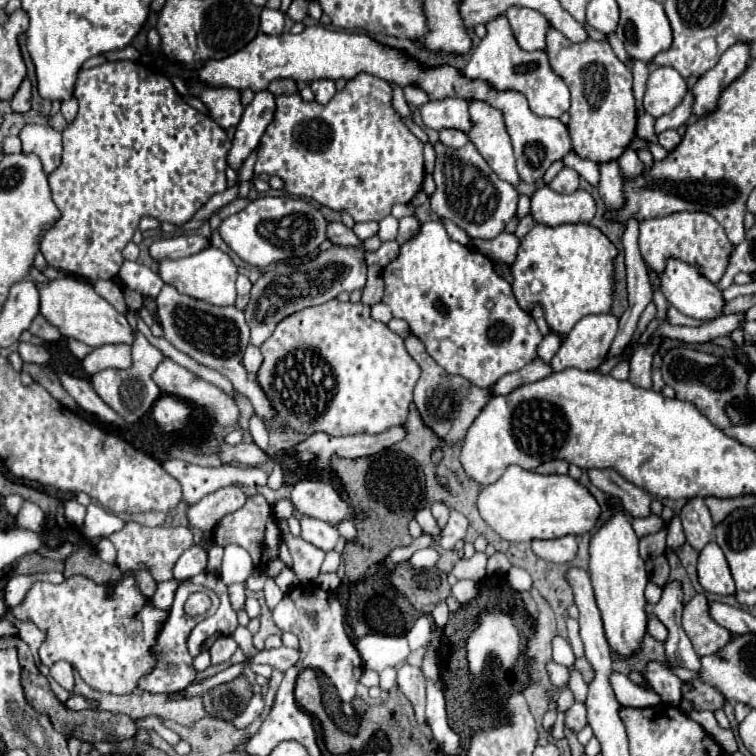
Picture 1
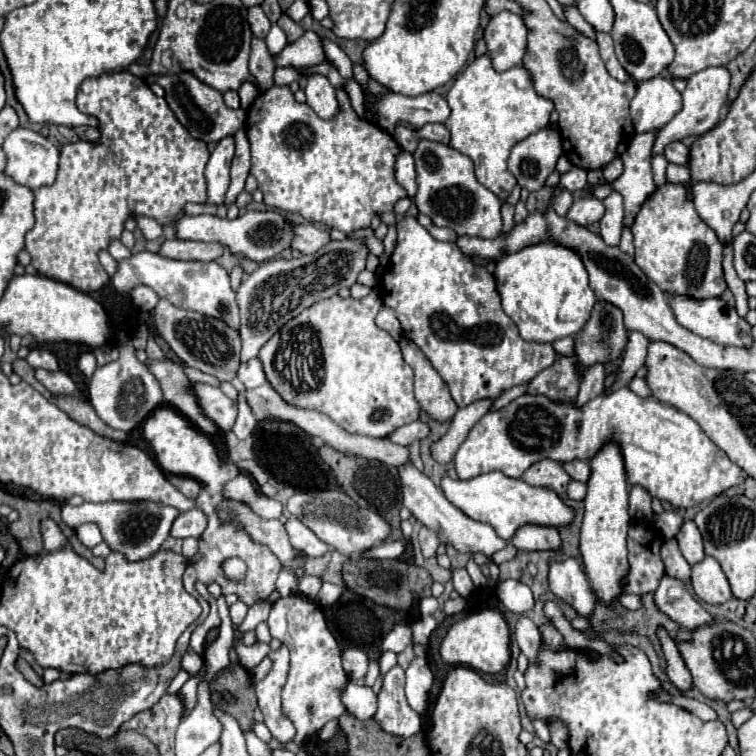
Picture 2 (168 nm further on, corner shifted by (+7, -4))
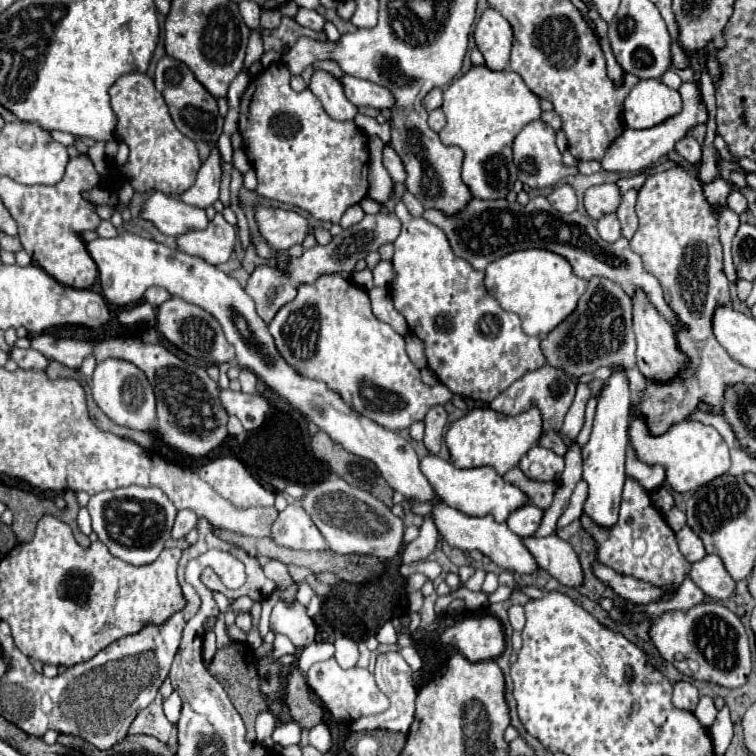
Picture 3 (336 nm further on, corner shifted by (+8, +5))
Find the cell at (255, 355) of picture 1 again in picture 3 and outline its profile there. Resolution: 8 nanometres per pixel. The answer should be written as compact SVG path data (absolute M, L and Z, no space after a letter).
M243 369L241 375L239 375L239 381L241 381L241 391L243 393L255 393L255 389L257 389L257 377L255 377L253 371Z

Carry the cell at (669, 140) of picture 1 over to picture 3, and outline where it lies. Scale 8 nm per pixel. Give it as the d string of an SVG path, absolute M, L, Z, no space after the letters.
M685 135L677 145L675 145L675 151L681 155L681 157L685 157L689 163L699 163L701 161L701 145L693 139L693 137L689 137L689 135Z

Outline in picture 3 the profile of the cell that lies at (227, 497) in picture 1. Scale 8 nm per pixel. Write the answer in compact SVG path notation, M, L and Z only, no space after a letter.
M187 509L185 511L179 511L177 513L177 519L175 519L175 525L173 525L171 537L173 539L183 539L193 527L197 527L197 521L199 521L199 517L195 513L189 513Z

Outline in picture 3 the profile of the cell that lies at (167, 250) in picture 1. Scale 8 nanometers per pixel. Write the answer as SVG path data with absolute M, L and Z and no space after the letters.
M217 213L205 229L187 231L177 237L181 251L201 257L211 265L225 263L235 249L235 227L231 227L221 213Z

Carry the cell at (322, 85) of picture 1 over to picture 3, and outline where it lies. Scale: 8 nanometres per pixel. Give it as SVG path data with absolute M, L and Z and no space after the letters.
M315 71L309 89L319 97L325 111L335 121L353 121L357 115L357 107L347 101L347 97L341 93L341 85L337 85L337 79L331 73Z

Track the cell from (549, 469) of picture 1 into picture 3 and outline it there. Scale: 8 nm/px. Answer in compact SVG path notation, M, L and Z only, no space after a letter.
M535 445L519 461L519 467L531 479L537 479L537 481L557 481L561 477L561 469L563 469L563 457L553 453L551 449Z

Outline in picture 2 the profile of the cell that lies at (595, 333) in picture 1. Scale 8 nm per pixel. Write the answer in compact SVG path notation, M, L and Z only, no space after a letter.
M560 356L550 368L536 374L528 384L528 394L546 394L558 402L570 402L578 396L580 362L578 356Z

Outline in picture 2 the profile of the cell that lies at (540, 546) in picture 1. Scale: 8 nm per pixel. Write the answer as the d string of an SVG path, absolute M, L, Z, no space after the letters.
M522 526L518 534L510 540L518 550L536 552L536 550L562 550L562 538L558 530L542 528L542 526Z

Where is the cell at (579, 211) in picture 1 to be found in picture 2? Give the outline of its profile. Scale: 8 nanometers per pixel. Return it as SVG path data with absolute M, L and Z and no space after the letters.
M588 196L588 198L580 198L576 200L570 210L566 212L566 218L576 222L578 226L590 226L594 222L598 222L604 214L604 204L602 200L594 198L594 196Z

